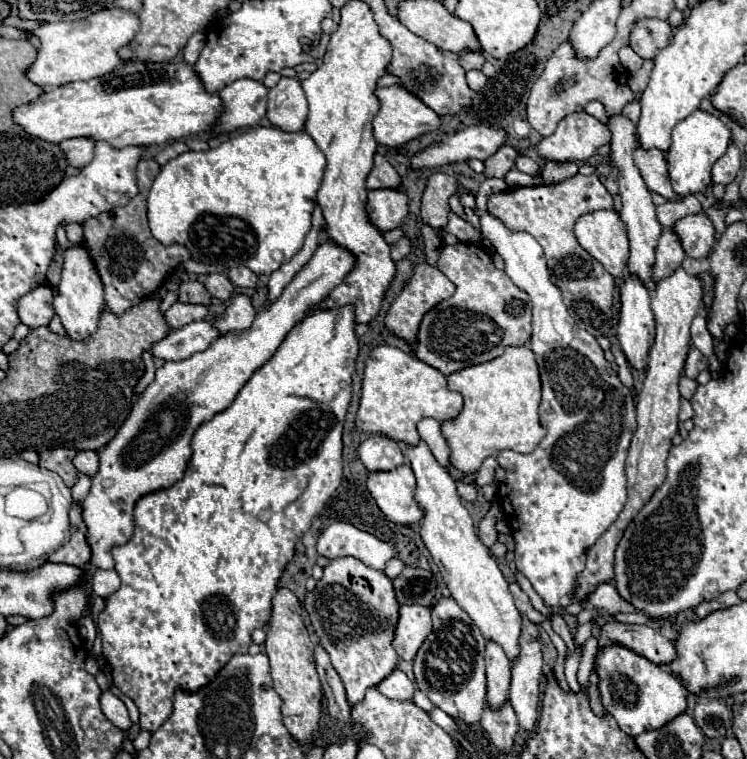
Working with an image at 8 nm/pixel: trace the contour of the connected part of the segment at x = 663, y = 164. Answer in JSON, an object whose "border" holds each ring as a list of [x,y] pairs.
{"border":[[[637,141],[637,147],[633,151],[633,161],[637,169],[641,171],[641,177],[651,193],[659,193],[665,199],[679,199],[679,195],[673,193],[669,177],[667,177],[667,161],[663,151],[659,149],[643,149]]]}

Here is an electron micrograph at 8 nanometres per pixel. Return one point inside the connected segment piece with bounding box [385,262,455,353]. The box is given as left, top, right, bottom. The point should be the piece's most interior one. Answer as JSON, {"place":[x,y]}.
{"place":[428,286]}

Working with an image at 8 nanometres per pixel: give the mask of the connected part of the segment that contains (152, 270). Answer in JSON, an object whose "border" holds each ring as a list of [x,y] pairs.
{"border":[[[153,159],[139,161],[137,167],[137,187],[139,193],[133,197],[125,207],[115,207],[113,211],[101,213],[99,217],[87,219],[83,223],[85,239],[83,245],[91,249],[91,257],[95,261],[95,267],[101,275],[101,281],[105,285],[105,305],[115,313],[121,315],[129,307],[137,305],[141,299],[153,295],[169,275],[169,271],[179,265],[181,261],[189,259],[189,251],[185,247],[169,245],[161,247],[149,227],[147,227],[147,195],[153,179],[159,173],[159,165]]]}

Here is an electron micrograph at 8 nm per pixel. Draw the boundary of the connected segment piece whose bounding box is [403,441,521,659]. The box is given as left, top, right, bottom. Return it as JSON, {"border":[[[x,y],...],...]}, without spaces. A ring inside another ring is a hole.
{"border":[[[425,441],[405,447],[403,453],[417,477],[417,489],[413,499],[423,509],[419,533],[435,565],[439,567],[439,573],[447,583],[451,597],[457,601],[461,609],[469,613],[469,617],[477,623],[485,639],[497,641],[503,647],[505,655],[509,659],[515,659],[519,651],[517,639],[521,629],[521,613],[513,605],[507,581],[499,571],[495,559],[489,555],[489,549],[479,541],[475,533],[473,519],[455,491],[455,479],[445,467],[437,463]]]}

